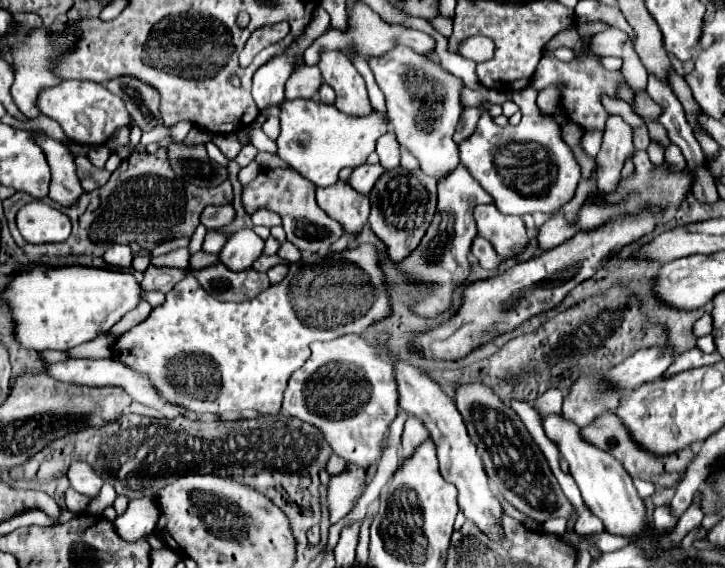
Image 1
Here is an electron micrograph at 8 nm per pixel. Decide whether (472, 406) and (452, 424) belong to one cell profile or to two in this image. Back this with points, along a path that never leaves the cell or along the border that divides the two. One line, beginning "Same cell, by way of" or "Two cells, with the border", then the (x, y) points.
Two cells, with the border (454, 399), (454, 403), (461, 413), (478, 455)

